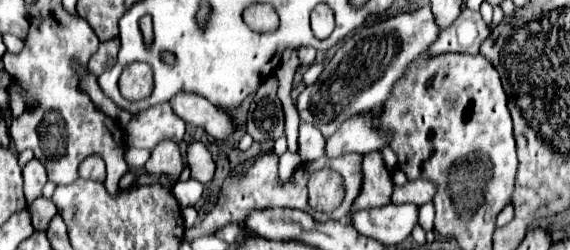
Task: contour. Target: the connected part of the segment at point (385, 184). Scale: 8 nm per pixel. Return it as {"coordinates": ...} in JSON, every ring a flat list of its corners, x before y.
{"coordinates":[[368,153,362,157,362,187,356,197,350,215,360,209,372,209,378,205,388,205,392,195,392,173,388,171,382,153]]}

